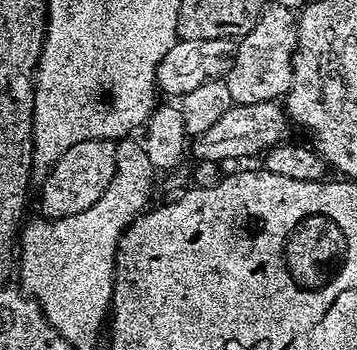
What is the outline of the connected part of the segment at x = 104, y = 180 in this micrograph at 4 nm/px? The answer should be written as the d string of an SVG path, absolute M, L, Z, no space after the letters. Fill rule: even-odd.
M92 139L91 141L79 141L67 149L63 157L54 167L49 168L45 179L41 183L41 211L46 220L58 221L65 217L81 214L84 211L92 211L93 207L100 203L103 193L107 192L111 185L111 179L115 176L117 143L111 139Z

